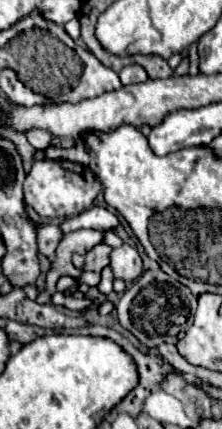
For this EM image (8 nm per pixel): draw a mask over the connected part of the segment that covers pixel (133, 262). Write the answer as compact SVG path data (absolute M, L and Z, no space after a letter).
M122 243L118 249L112 249L108 267L112 269L116 279L132 283L142 273L142 259L134 247Z

